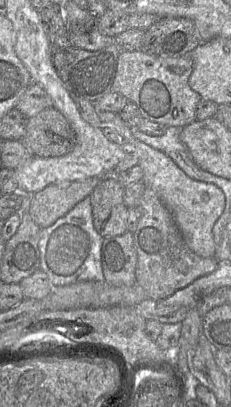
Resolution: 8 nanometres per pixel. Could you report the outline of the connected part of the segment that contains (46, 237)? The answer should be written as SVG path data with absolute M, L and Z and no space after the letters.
M90 196L78 202L67 214L39 232L40 270L45 272L53 287L79 281L104 281L101 265L103 237L93 225Z

